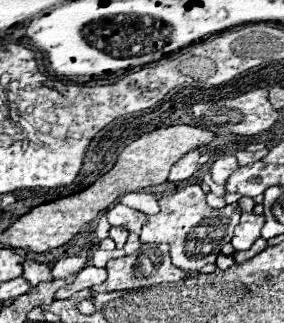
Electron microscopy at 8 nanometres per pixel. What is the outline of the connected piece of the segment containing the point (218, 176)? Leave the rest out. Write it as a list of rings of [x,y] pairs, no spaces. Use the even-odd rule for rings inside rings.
[[[229,155],[229,157],[219,157],[213,165],[211,165],[211,177],[213,177],[213,181],[215,183],[219,183],[219,185],[225,185],[225,181],[227,181],[227,177],[237,169],[239,165],[237,165],[237,159],[233,157],[233,155]]]

